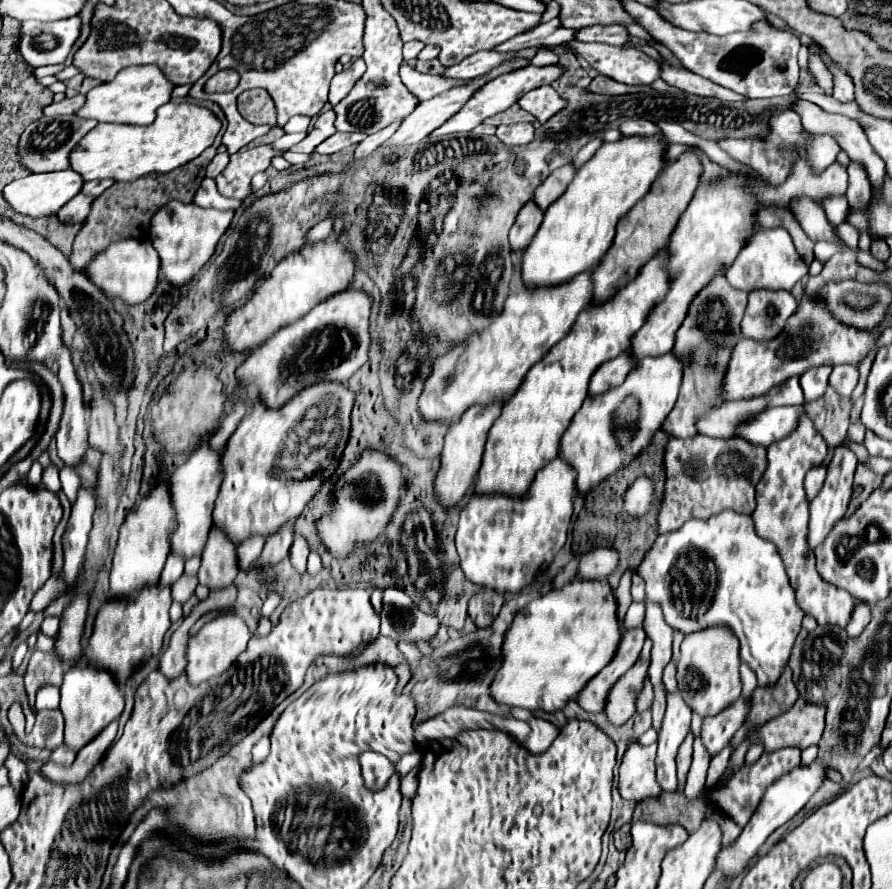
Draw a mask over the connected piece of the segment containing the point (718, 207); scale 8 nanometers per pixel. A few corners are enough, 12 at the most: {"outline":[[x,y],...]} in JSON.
{"outline":[[797,161],[779,187],[699,185],[667,243],[669,291],[633,335],[673,349],[693,295],[725,275],[761,205],[843,195],[847,169]]}

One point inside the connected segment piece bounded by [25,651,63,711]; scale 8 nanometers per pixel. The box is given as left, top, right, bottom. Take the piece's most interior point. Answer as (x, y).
(43, 669)

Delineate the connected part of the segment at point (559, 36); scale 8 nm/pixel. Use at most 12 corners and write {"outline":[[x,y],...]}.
{"outline":[[555,17],[525,35],[501,43],[497,51],[557,45],[575,39],[577,29]]}

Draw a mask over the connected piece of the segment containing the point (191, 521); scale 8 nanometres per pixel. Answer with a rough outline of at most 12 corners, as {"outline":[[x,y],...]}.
{"outline":[[203,443],[169,477],[171,553],[201,555],[221,487]]}

